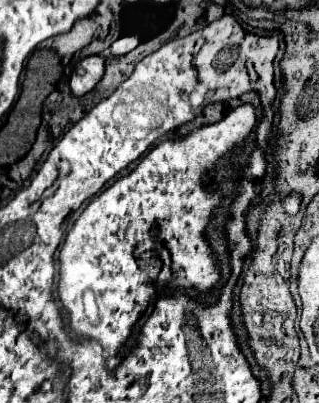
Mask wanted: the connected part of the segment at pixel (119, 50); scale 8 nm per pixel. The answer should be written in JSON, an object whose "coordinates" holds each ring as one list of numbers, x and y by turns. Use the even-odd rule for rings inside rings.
{"coordinates":[[124,35,124,37,120,37,118,41,112,43,110,53,112,53,112,55,126,55,126,53,130,53,132,49,136,49,138,45,140,45,140,37,138,37,138,35]]}

